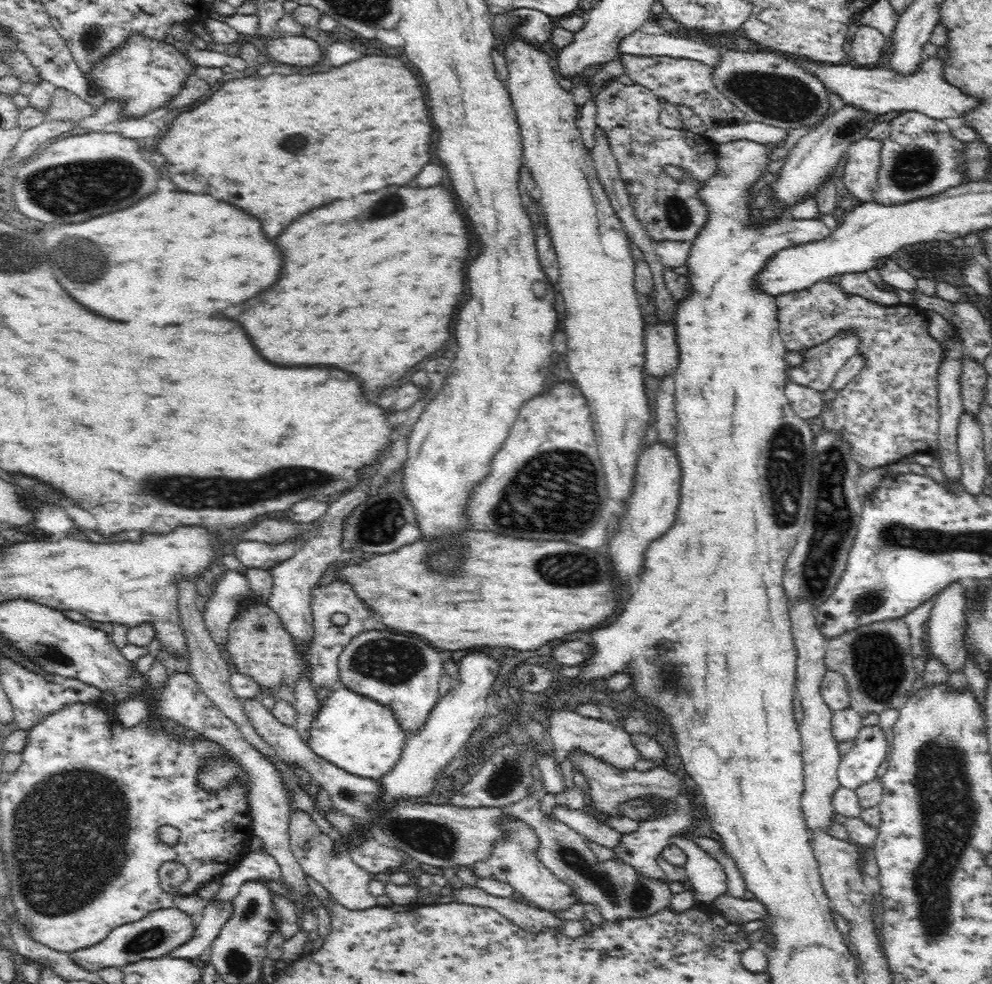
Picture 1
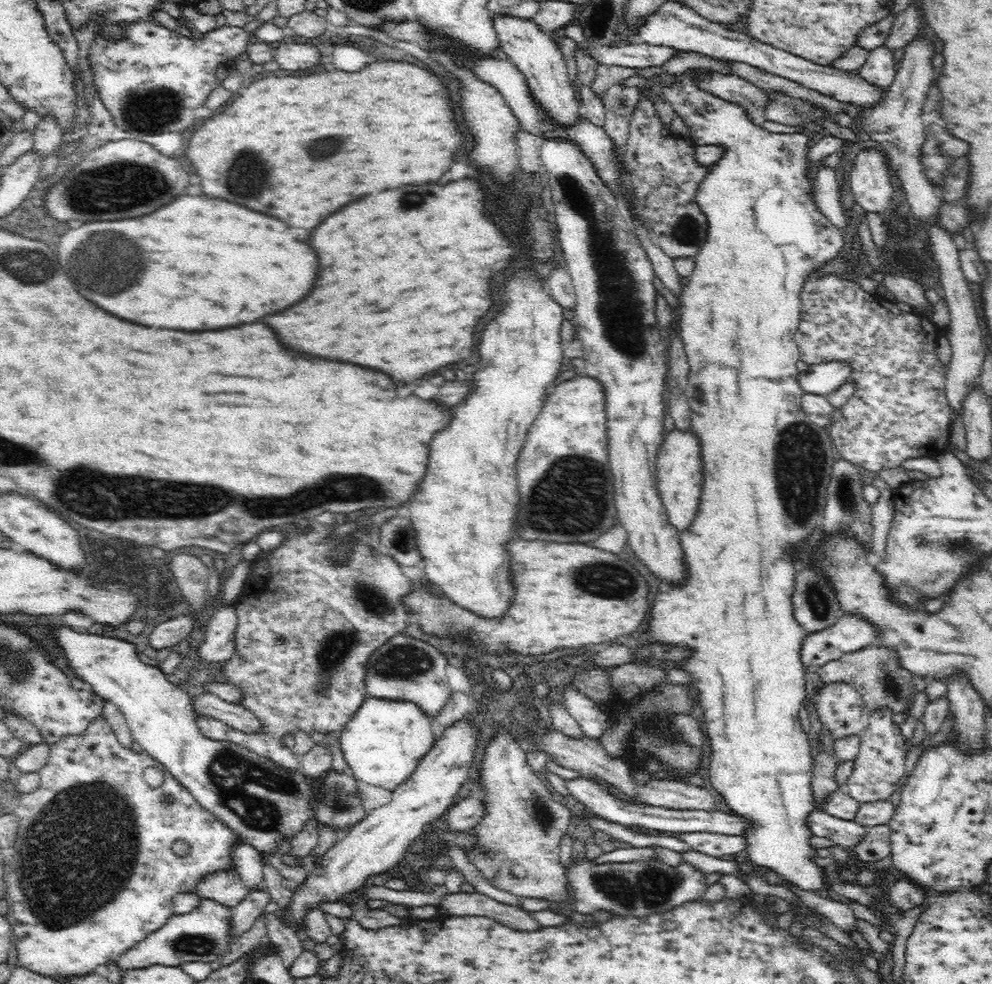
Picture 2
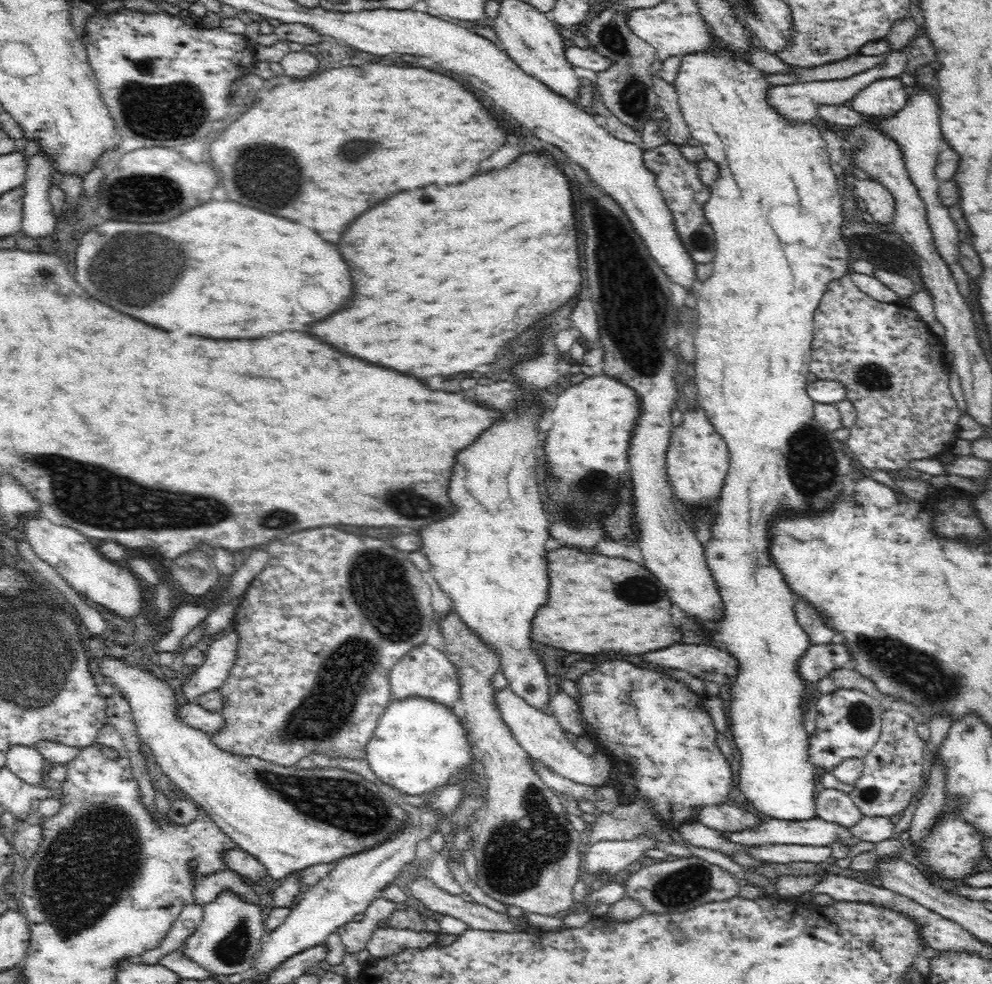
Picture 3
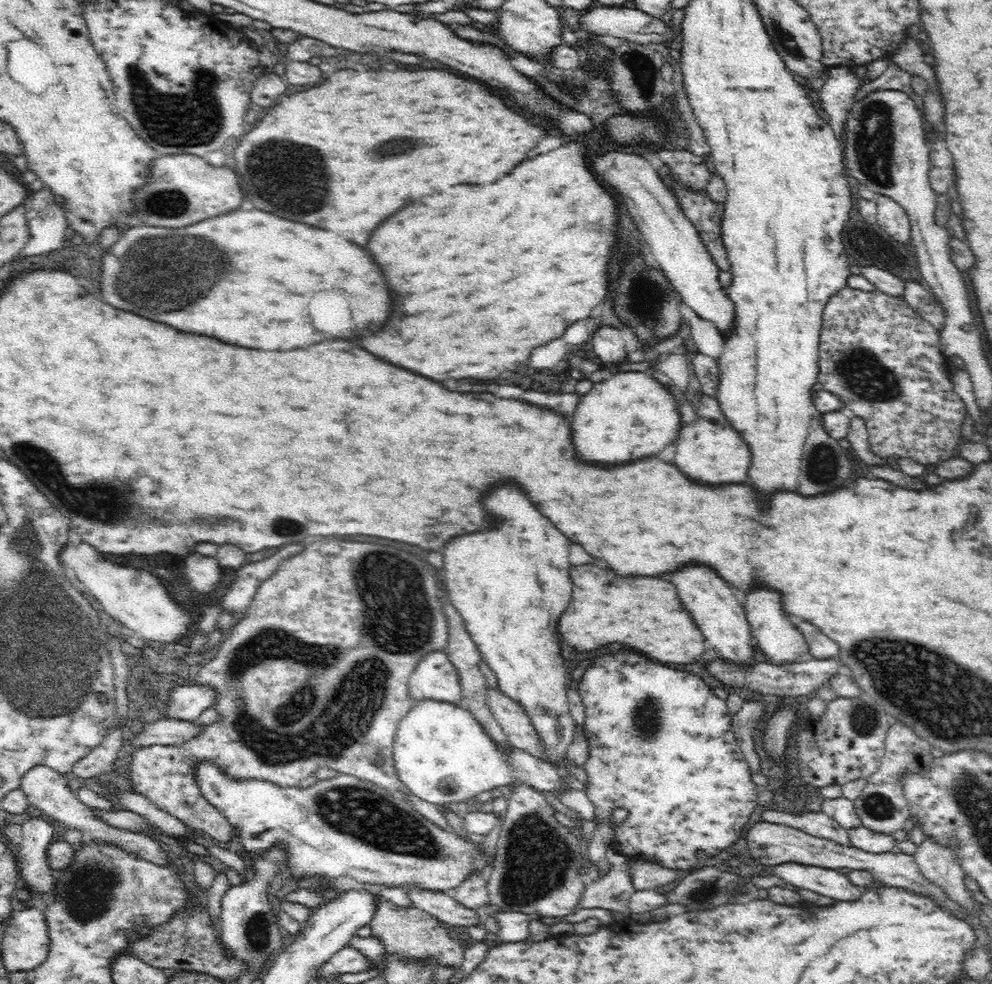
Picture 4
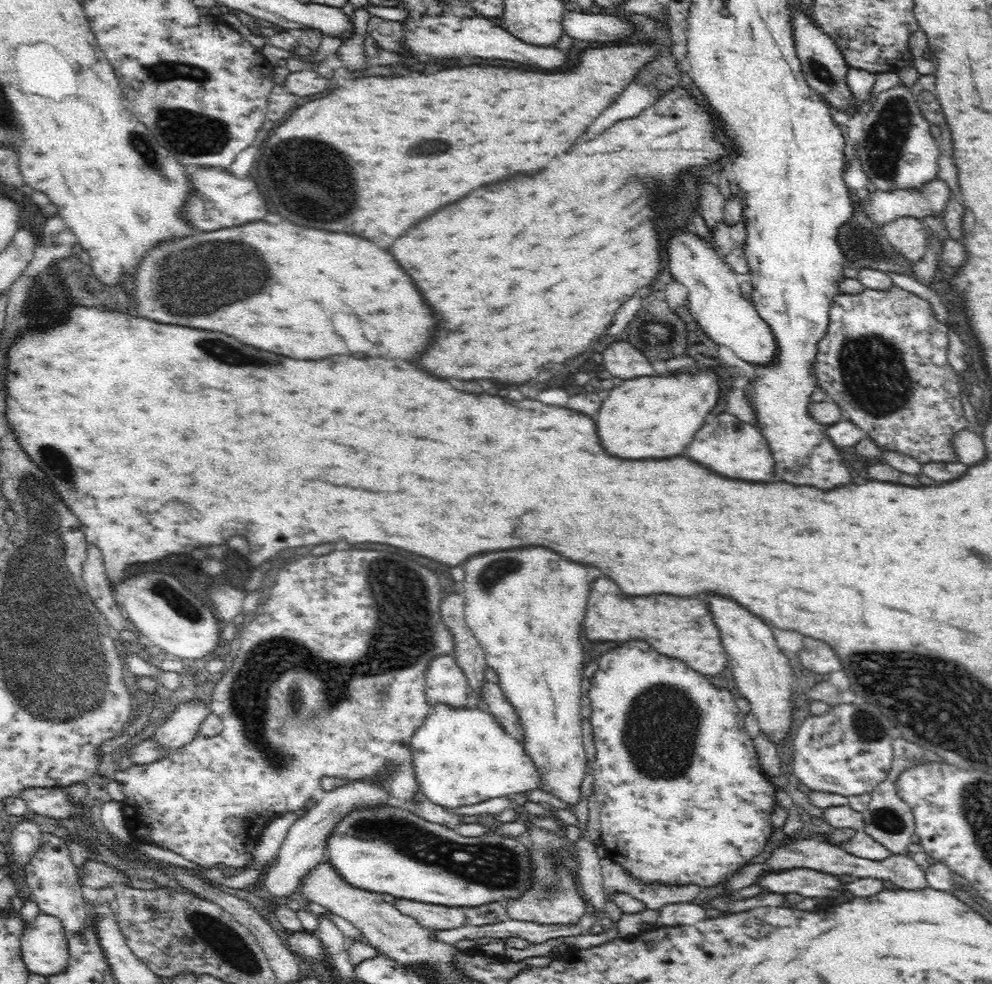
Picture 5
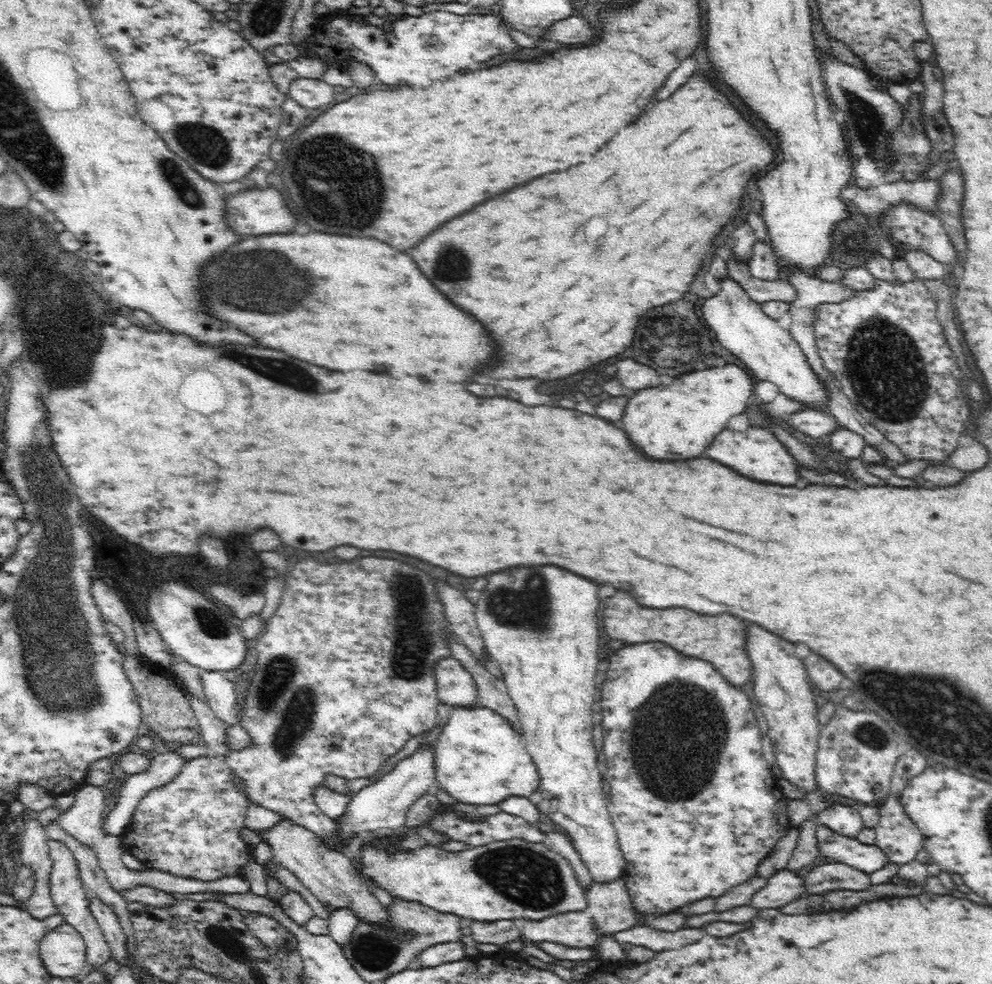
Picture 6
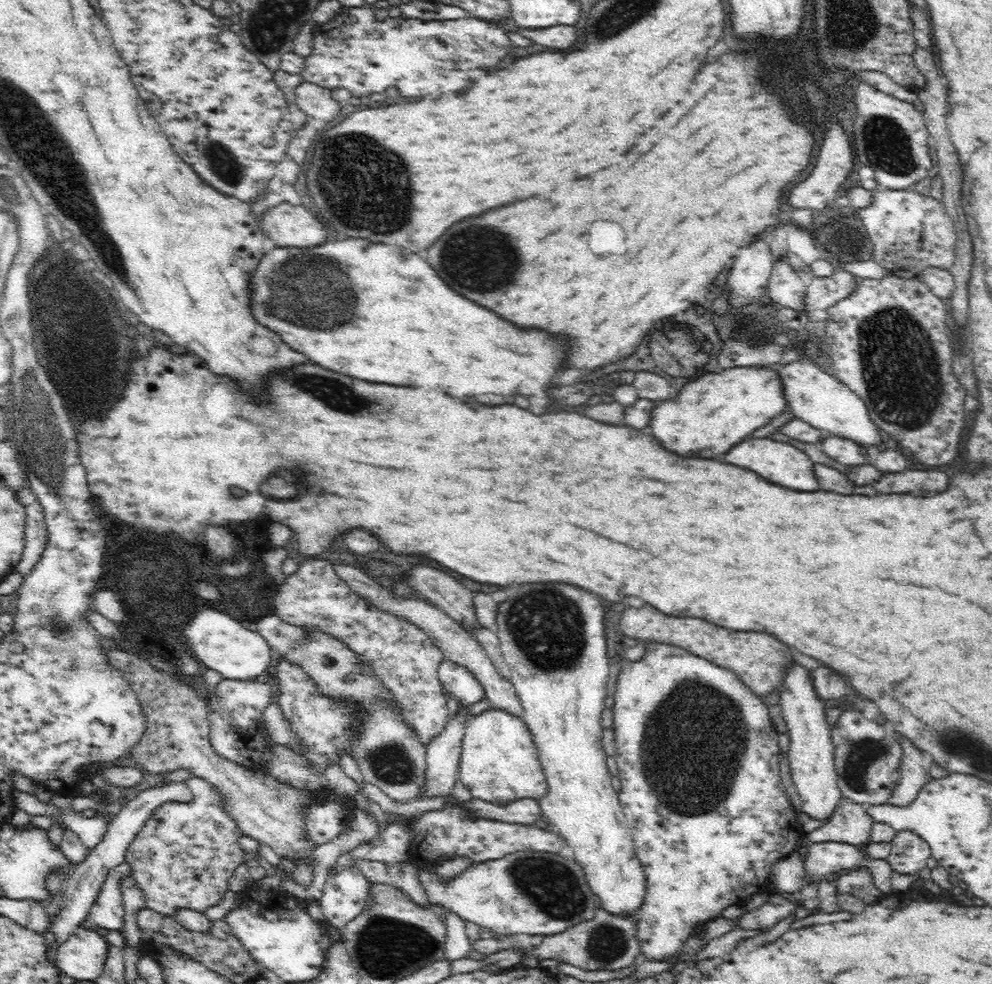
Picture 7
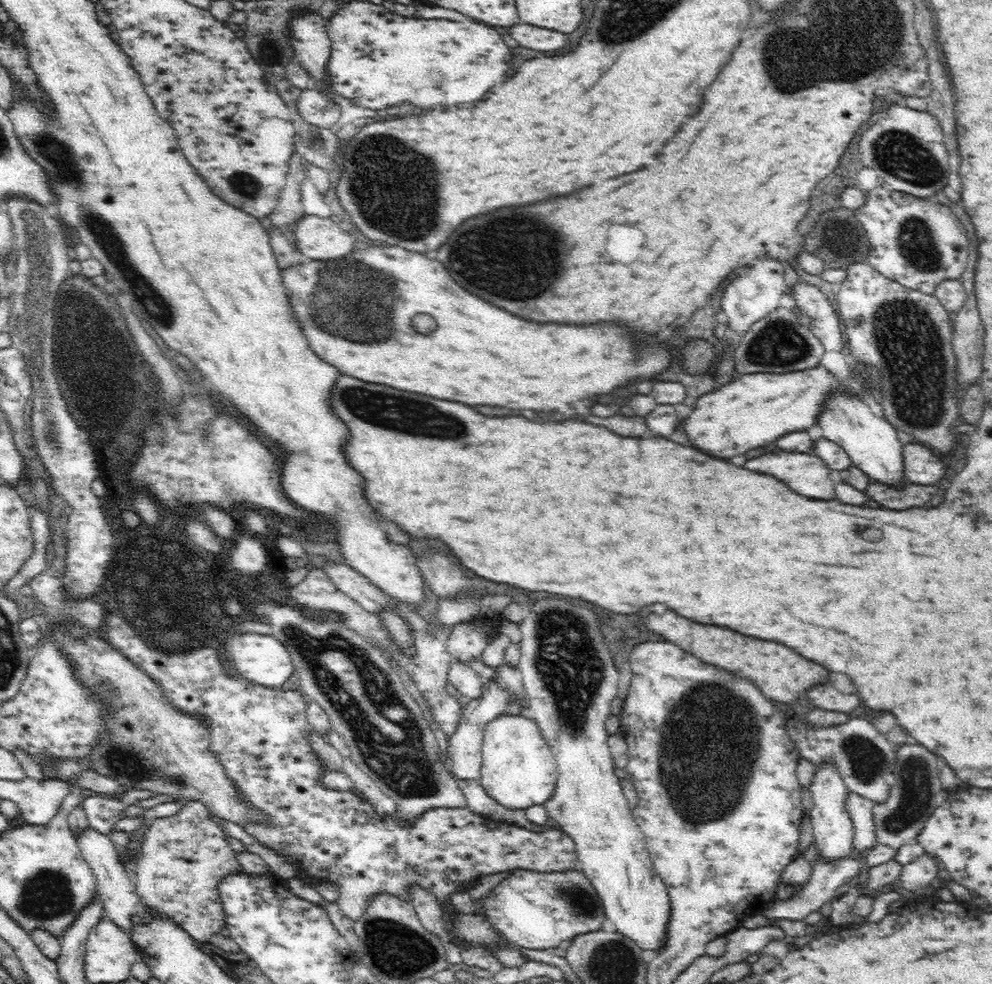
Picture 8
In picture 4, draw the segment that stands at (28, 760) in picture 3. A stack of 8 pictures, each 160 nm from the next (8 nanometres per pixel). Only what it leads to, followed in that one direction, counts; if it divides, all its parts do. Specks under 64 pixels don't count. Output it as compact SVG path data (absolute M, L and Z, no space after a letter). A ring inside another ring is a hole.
M40 765L30 769L21 778L21 789L28 795L30 806L40 809L44 814L64 824L67 828L79 830L83 834L89 834L90 838L96 839L98 843L116 843L116 846L124 847L125 851L132 851L133 854L141 855L141 859L149 860L150 863L166 864L174 862L171 860L171 856L150 837L117 829L101 820L88 805L85 805L77 797L77 791L72 787L70 781L71 778L56 773L50 767Z

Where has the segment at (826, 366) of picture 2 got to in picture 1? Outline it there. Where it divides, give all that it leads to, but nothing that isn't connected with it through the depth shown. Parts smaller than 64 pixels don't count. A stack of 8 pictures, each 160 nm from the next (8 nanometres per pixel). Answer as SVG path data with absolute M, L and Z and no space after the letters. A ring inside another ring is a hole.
M848 331L836 335L821 345L804 351L803 362L790 367L788 376L794 384L806 386L820 393L829 390L836 374L852 355L858 353L858 338Z

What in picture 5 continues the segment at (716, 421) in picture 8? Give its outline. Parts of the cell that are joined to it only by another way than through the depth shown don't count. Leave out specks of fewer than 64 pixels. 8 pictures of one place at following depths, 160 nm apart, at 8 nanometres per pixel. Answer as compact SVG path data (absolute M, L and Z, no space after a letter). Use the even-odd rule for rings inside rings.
M714 370L676 372L668 377L644 376L624 380L608 394L594 418L602 446L612 456L644 460L680 456L690 446L690 438L706 423L707 415L722 400L722 378Z

